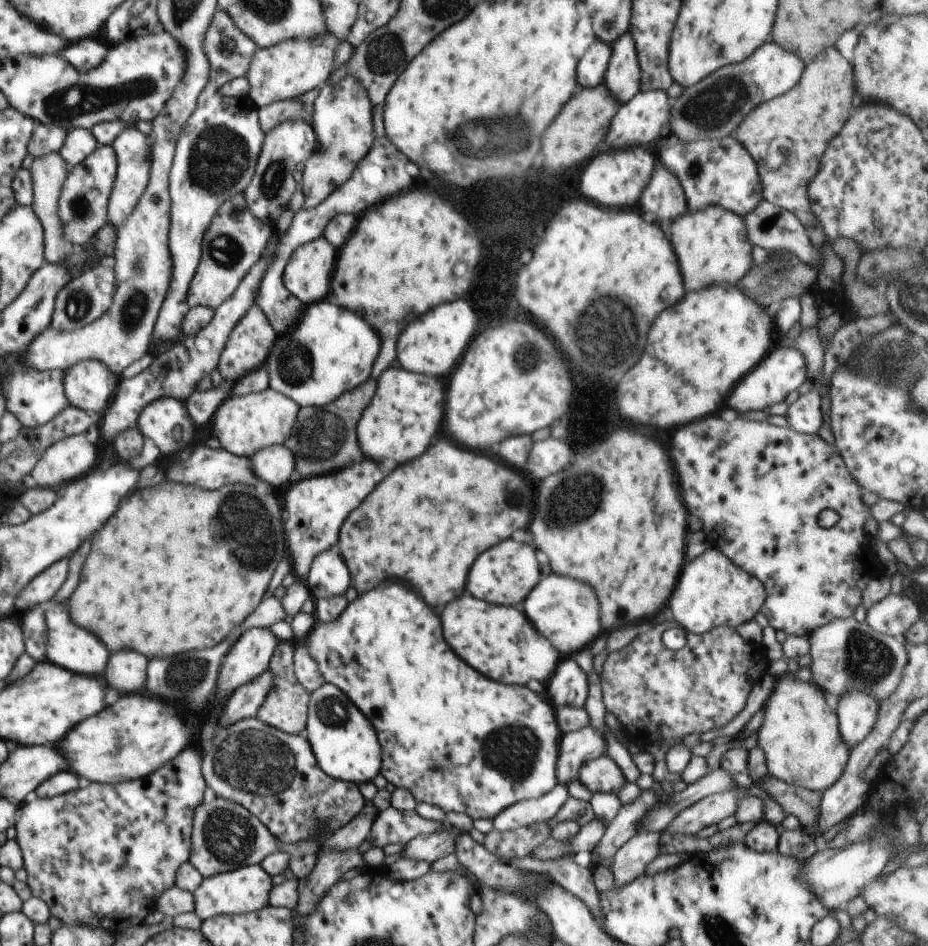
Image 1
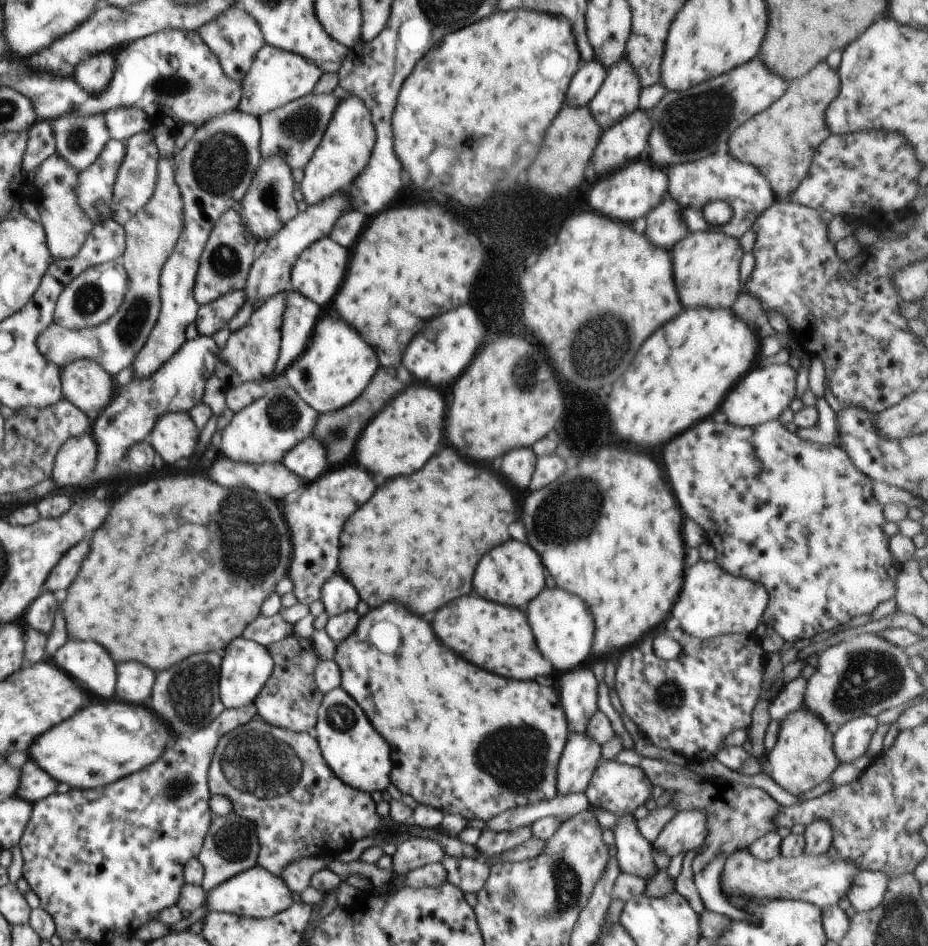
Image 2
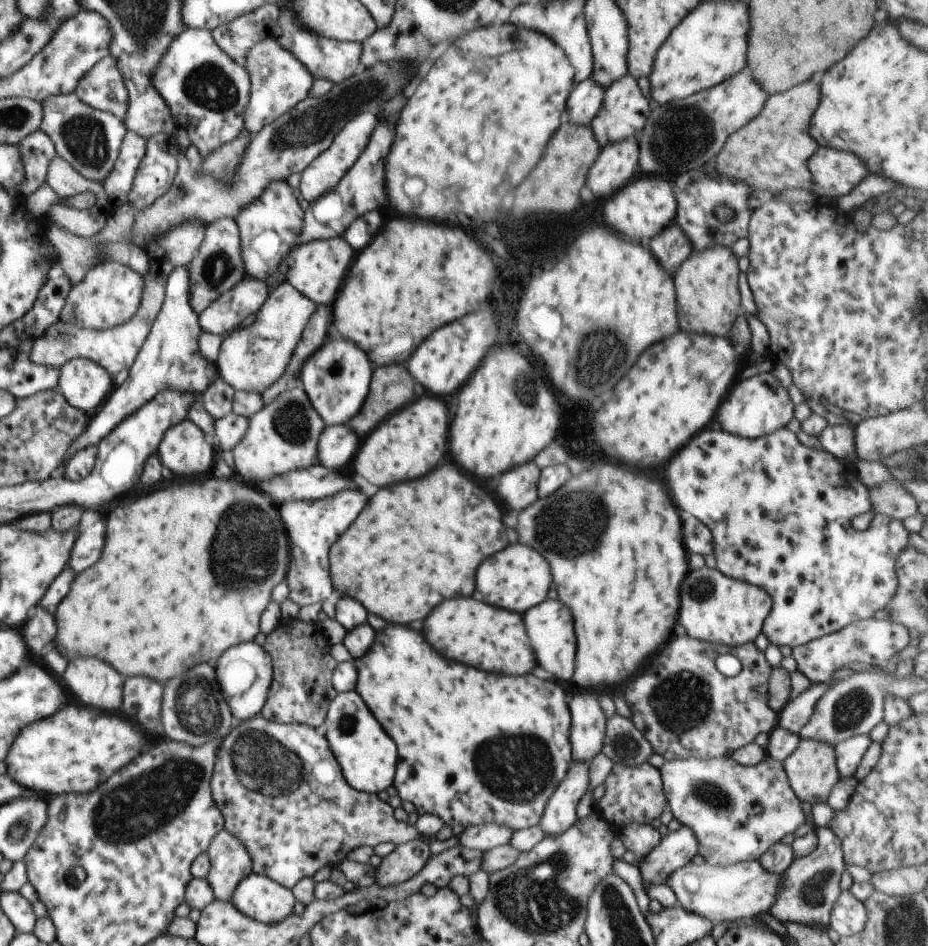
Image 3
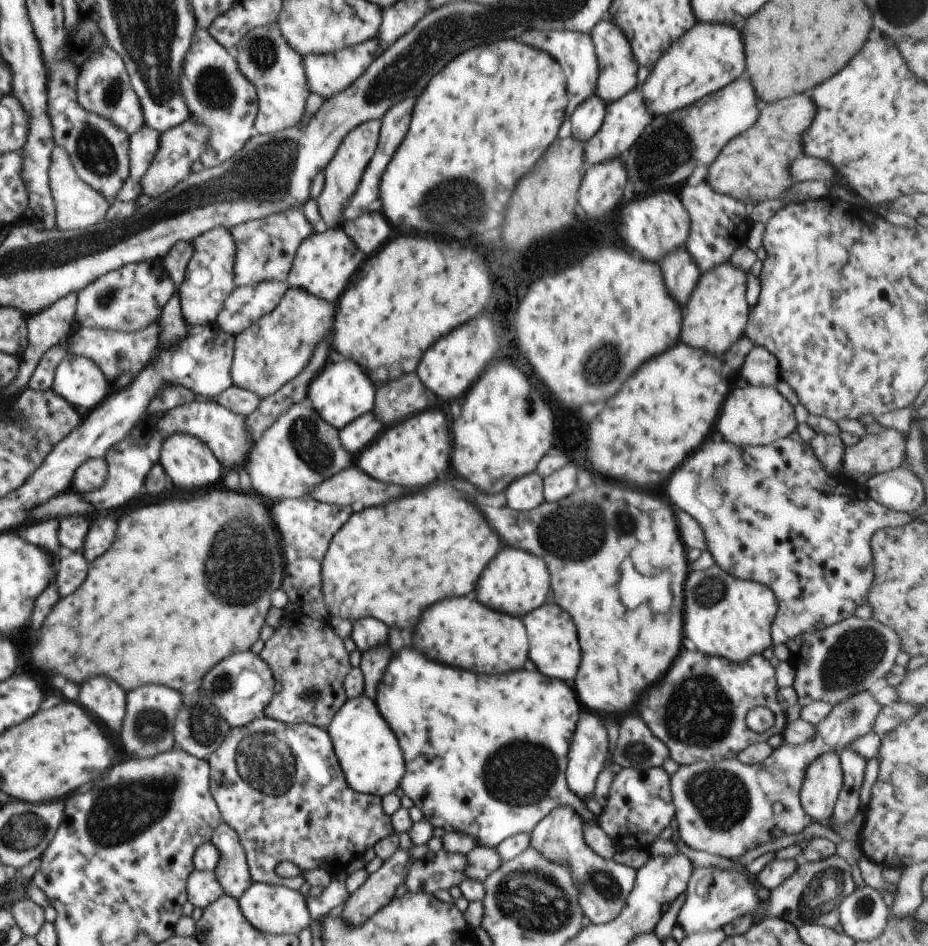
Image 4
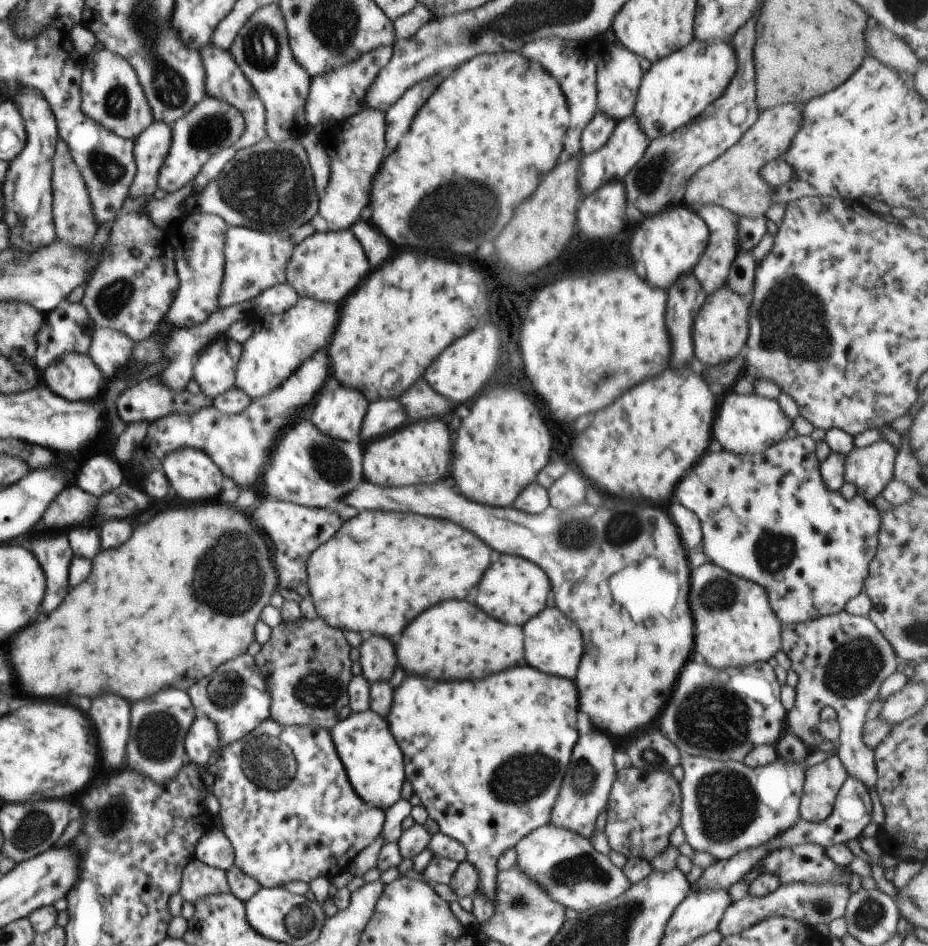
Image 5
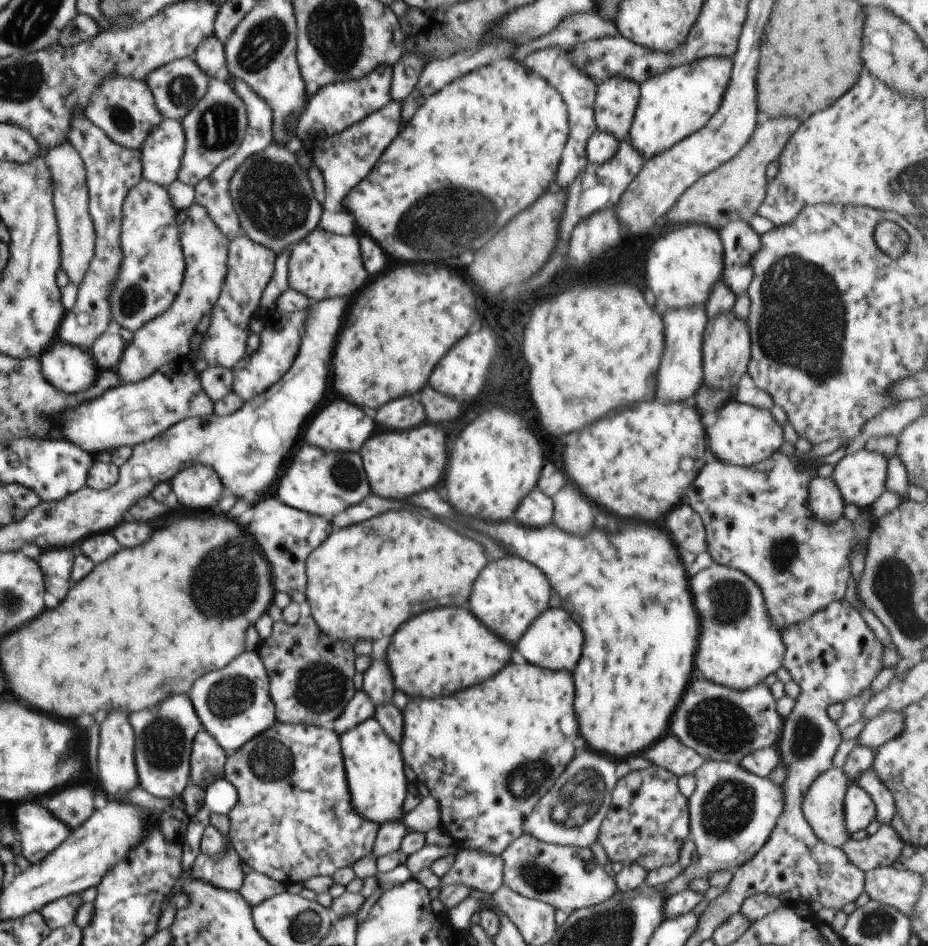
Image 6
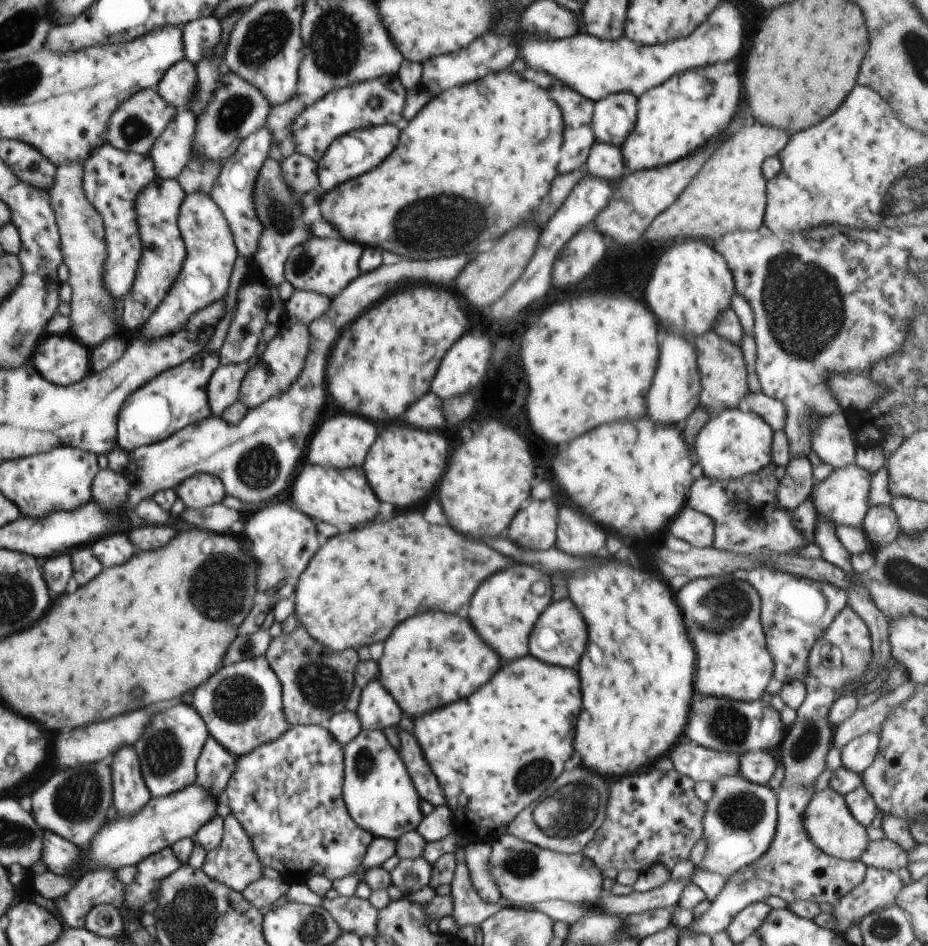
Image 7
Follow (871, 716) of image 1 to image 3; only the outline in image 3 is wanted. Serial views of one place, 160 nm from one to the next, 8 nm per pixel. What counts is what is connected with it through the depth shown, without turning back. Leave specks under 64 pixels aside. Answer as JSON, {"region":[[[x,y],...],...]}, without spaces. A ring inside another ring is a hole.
{"region":[[[856,735],[835,746],[835,757],[839,778],[843,781],[855,776],[860,761],[872,744],[869,735]]]}

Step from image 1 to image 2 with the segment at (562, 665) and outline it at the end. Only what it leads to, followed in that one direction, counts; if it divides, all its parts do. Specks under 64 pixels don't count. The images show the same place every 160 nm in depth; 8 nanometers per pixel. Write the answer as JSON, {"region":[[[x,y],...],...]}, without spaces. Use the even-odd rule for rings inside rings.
{"region":[[[576,668],[558,682],[559,699],[574,732],[586,734],[590,719],[598,712],[598,680],[589,668]]]}

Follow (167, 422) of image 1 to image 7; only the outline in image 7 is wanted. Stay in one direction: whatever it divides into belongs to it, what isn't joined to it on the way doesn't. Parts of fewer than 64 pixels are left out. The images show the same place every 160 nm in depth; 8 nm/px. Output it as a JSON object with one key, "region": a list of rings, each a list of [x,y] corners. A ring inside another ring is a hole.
{"region":[[[200,473],[183,480],[175,493],[185,504],[185,508],[191,511],[221,503],[227,495],[220,478],[208,473]]]}

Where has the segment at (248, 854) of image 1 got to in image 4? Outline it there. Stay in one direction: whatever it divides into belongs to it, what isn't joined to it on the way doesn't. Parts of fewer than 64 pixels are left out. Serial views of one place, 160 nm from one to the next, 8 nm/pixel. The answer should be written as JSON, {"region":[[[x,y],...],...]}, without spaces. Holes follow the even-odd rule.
{"region":[[[223,821],[212,834],[211,842],[220,852],[214,874],[222,886],[223,894],[238,901],[253,882],[244,848],[240,845],[236,832]]]}

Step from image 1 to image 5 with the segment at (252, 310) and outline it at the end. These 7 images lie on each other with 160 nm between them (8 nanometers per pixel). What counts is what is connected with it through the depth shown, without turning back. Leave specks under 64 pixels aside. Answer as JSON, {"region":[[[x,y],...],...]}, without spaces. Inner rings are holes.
{"region":[[[300,297],[286,312],[267,319],[255,319],[255,330],[242,344],[243,351],[235,368],[235,386],[251,399],[270,394],[278,388],[305,360],[316,351],[326,348],[336,330],[336,304],[321,303],[316,299]]]}

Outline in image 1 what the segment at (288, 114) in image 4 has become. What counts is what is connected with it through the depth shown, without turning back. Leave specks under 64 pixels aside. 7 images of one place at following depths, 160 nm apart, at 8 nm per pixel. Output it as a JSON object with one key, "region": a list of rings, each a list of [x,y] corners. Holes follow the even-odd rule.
{"region":[[[327,32],[322,39],[314,41],[292,39],[258,48],[245,76],[250,89],[244,100],[260,108],[298,98],[316,86],[320,86],[328,79],[336,48],[341,42]]]}

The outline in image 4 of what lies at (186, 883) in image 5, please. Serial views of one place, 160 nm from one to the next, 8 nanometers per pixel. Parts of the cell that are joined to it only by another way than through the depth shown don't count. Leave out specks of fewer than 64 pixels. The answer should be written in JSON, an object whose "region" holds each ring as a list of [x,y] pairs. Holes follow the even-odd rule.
{"region":[[[194,869],[188,876],[186,891],[190,904],[200,909],[210,906],[223,896],[222,886],[218,883],[214,871],[200,872]]]}

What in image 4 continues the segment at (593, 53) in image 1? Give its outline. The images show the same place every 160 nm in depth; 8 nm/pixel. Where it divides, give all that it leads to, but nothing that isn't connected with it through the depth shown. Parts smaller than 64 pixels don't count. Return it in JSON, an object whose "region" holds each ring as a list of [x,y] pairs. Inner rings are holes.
{"region":[[[596,94],[582,100],[582,104],[578,104],[578,108],[574,108],[574,112],[570,114],[572,137],[584,143],[588,142],[602,127],[605,115],[604,100],[600,100]]]}

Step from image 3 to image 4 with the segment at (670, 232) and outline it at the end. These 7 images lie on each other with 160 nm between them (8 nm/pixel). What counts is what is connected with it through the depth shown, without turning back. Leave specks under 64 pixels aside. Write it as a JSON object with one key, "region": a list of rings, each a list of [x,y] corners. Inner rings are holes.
{"region":[[[678,248],[662,262],[662,276],[672,298],[685,306],[701,278],[698,266],[686,248]]]}

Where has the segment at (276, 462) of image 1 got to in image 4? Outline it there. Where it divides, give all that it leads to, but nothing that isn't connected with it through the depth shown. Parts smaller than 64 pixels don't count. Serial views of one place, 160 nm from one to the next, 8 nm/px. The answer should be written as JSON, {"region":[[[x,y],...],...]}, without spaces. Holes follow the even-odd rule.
{"region":[[[371,411],[338,430],[338,438],[342,448],[352,457],[357,457],[385,428],[386,426]]]}

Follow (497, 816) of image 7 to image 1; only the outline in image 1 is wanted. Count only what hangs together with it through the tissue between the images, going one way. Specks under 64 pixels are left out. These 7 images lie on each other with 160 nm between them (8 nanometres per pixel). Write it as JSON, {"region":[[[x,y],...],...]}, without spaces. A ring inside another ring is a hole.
{"region":[[[388,580],[386,584],[380,584],[372,592],[366,592],[358,596],[354,602],[349,603],[346,610],[331,623],[315,622],[306,642],[302,642],[309,650],[309,655],[317,660],[318,666],[328,683],[334,684],[360,709],[360,712],[373,724],[375,733],[382,749],[382,768],[380,774],[387,782],[395,785],[396,789],[409,790],[418,803],[430,803],[441,808],[445,813],[464,813],[476,820],[477,818],[493,818],[508,808],[511,804],[526,799],[537,799],[550,792],[557,784],[556,765],[559,755],[559,742],[562,732],[558,726],[554,706],[542,700],[536,692],[532,692],[526,686],[502,686],[494,680],[486,680],[480,672],[470,668],[466,662],[462,662],[446,644],[442,636],[440,618],[432,612],[426,602],[422,602],[414,590],[410,590],[404,582]]]}

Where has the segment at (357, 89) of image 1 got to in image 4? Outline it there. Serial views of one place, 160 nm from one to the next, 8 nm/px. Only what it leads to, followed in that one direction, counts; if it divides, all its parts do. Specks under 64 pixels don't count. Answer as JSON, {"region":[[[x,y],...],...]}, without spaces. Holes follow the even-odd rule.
{"region":[[[368,120],[348,132],[347,136],[342,140],[342,144],[338,146],[334,157],[324,168],[324,188],[322,188],[316,202],[318,203],[320,216],[324,219],[328,229],[340,228],[340,222],[336,222],[336,220],[342,214],[348,200],[354,196],[368,162],[372,160],[372,156],[376,152],[380,128],[381,120]]]}

